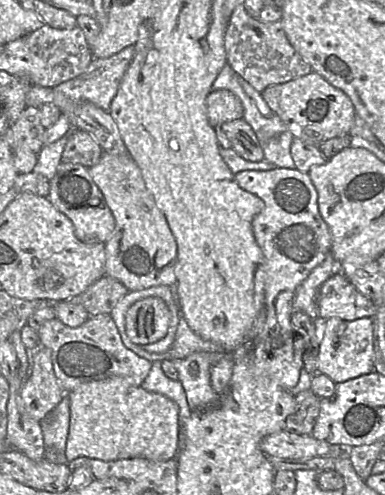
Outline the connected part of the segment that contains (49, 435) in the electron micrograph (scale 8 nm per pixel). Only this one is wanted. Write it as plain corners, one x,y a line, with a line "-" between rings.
65,394
61,402
40,421
40,424
44,450
53,449
59,454
65,454
70,427
69,395

